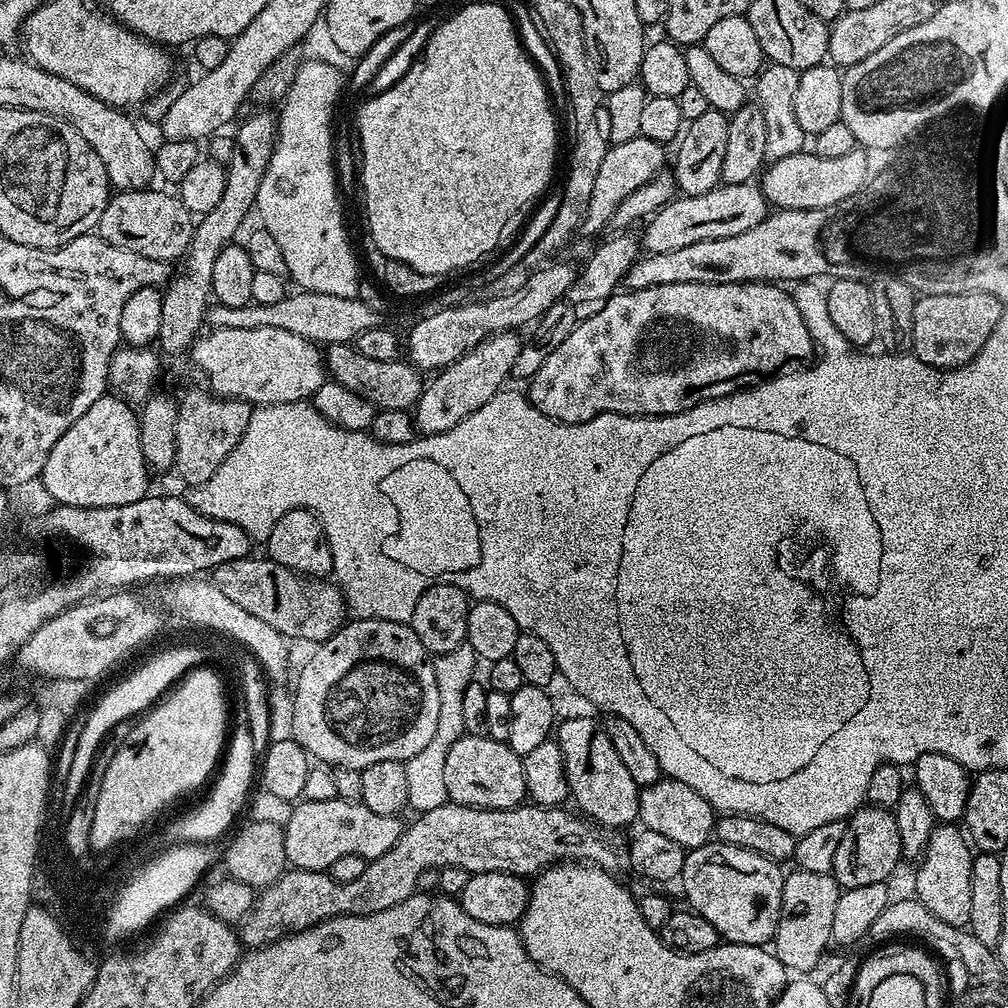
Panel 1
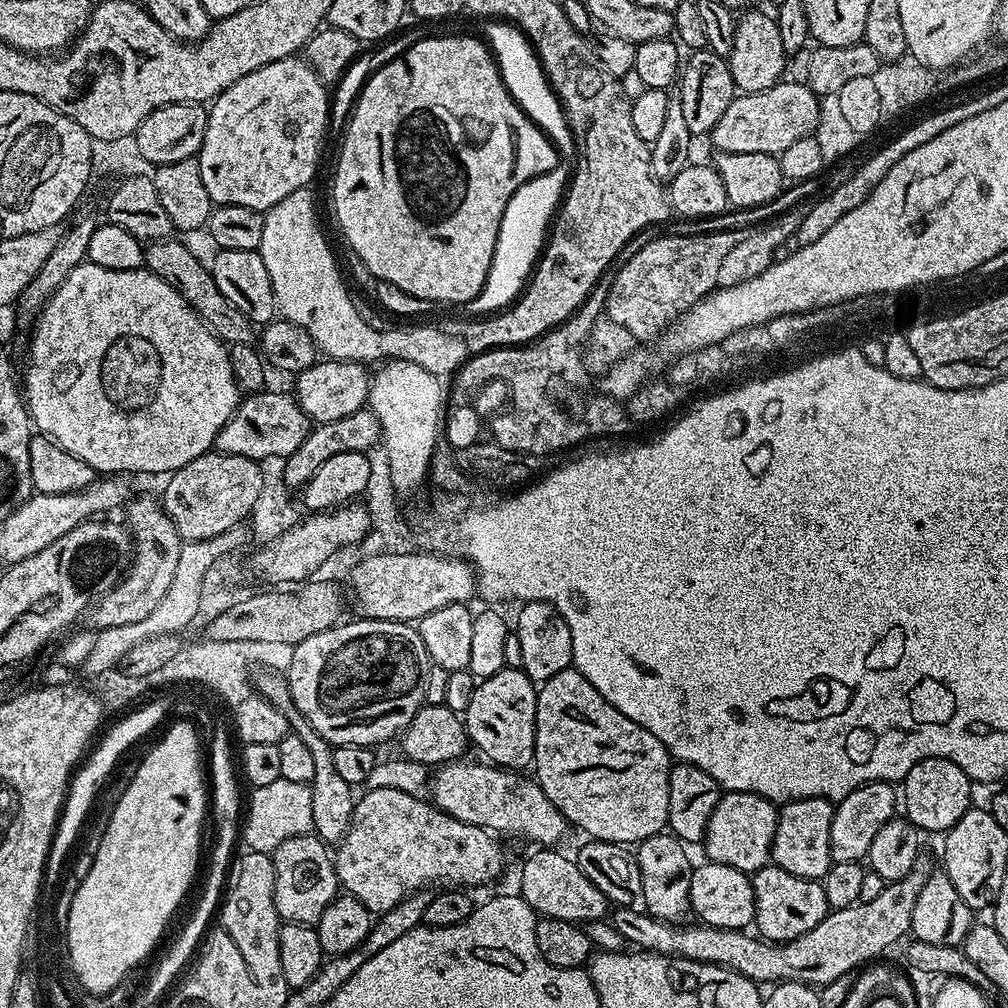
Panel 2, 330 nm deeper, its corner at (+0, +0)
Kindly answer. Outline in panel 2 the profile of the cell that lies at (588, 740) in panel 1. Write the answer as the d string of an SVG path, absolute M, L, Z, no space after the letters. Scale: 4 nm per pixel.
M575 667L562 670L558 674L554 674L554 678L543 681L539 685L536 693L536 754L534 757L536 773L534 773L534 779L546 794L546 798L550 798L550 802L554 802L554 806L558 806L558 810L564 815L569 825L573 829L581 828L585 832L583 834L585 837L605 840L611 844L635 846L641 840L657 836L660 832L665 831L668 828L670 770L673 763L666 746L662 746L662 742L658 742L658 738L654 738L654 734L650 734L650 730L642 730L642 726L638 726L638 722L630 722L630 718L626 718L626 714L614 710L614 706L610 706L610 702L606 702L606 698L602 698L602 694L598 694L598 690L594 690L594 686L590 686L590 682L586 682L586 678L581 672L576 671Z

